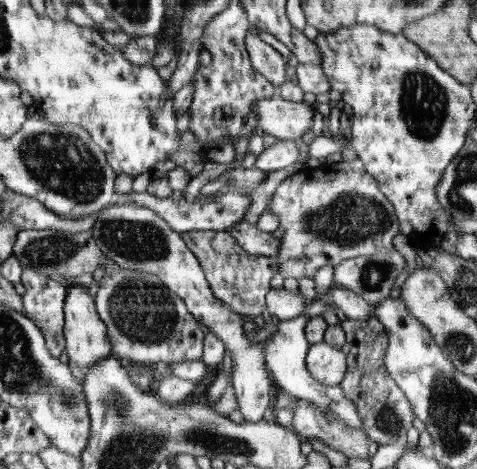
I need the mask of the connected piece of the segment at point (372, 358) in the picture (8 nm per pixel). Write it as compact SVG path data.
M374 318L346 319L340 322L344 329L350 352L347 354L346 372L339 384L345 397L349 398L358 409L360 429L367 432L370 441L376 444L404 444L406 432L413 427L412 405L403 390L395 383L387 371L384 355L388 350L389 340L386 330Z

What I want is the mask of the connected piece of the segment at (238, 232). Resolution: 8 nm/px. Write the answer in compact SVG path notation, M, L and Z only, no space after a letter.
M246 220L228 231L248 254L277 258L281 238L275 238L271 232L262 232Z

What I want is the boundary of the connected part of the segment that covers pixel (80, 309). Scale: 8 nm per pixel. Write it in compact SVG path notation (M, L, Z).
M68 286L68 296L63 310L66 312L66 324L63 326L63 334L66 336L66 351L69 356L68 366L73 370L77 383L83 386L83 378L88 369L100 359L111 354L111 343L107 335L107 323L98 318L94 308L92 296L88 294L86 287Z

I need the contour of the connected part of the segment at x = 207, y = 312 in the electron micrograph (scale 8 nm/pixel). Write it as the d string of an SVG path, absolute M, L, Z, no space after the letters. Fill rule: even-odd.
M136 203L112 206L104 210L100 219L94 223L89 231L101 250L101 253L113 260L121 269L132 272L144 272L158 277L161 282L175 292L187 305L206 330L212 331L230 350L232 359L233 387L238 399L240 412L244 422L258 423L265 416L265 412L272 404L272 378L267 369L265 356L264 334L249 337L244 333L244 316L232 311L210 290L204 271L196 256L186 247L179 232L171 228L170 224L146 206Z

